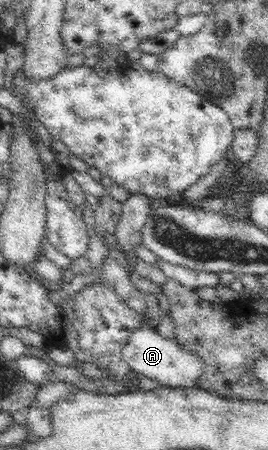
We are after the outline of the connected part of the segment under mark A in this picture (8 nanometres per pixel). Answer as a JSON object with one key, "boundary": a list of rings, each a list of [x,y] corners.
{"boundary":[[[143,322],[122,344],[121,354],[129,368],[142,377],[157,381],[161,387],[196,387],[202,372],[202,360],[192,352],[185,352],[174,339],[168,339],[158,333],[156,328]]]}

